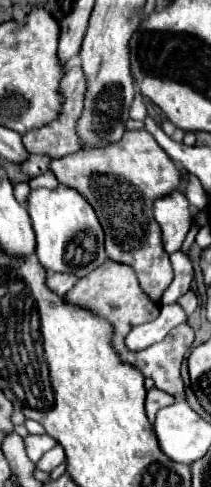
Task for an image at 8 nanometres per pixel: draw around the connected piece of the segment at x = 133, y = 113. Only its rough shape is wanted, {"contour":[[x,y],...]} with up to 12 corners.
{"contour":[[141,92],[135,94],[129,116],[143,120],[147,116]]}

